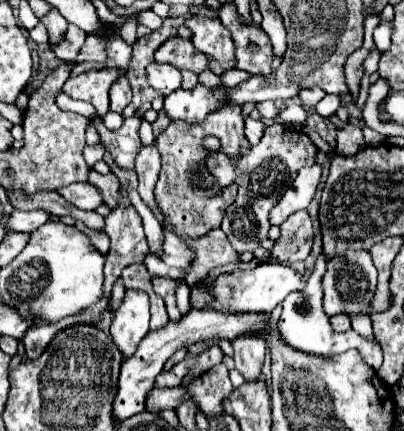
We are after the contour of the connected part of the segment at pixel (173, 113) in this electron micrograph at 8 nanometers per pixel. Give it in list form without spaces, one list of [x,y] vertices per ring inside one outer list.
[[[197,85],[193,91],[179,89],[177,93],[167,95],[163,109],[173,121],[183,119],[189,123],[199,123],[201,119],[205,119],[209,111],[215,111],[225,99],[227,93],[221,89],[207,89],[205,85]]]

